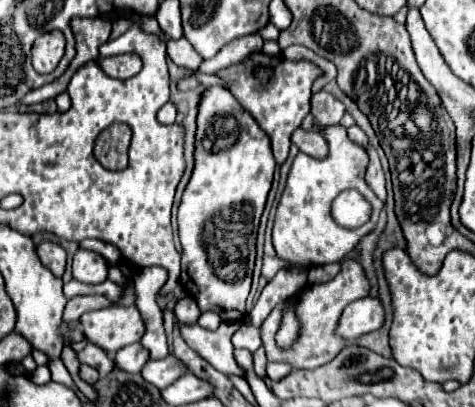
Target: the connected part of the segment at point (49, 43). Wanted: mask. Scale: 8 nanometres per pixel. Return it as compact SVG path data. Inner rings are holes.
M51 30L39 36L33 42L33 68L41 74L47 74L51 70L55 70L55 66L59 64L63 50L65 50L65 36L61 30Z

